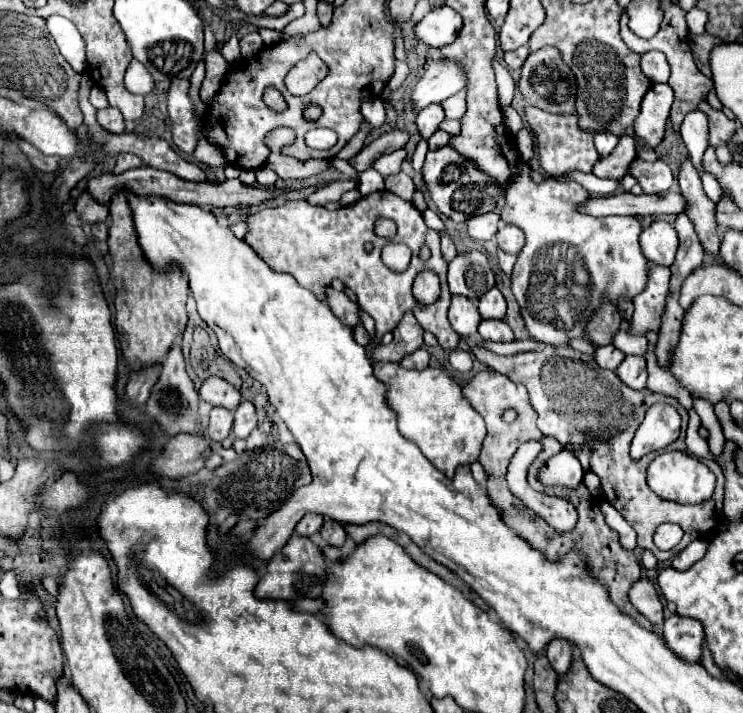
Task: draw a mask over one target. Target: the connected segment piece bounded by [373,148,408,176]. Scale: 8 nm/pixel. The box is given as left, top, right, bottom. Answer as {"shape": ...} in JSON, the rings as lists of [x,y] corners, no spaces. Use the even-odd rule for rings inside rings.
{"shape":[[[399,148],[399,150],[395,150],[393,154],[385,154],[383,158],[379,158],[379,160],[373,164],[373,168],[379,170],[383,176],[387,176],[387,174],[397,174],[399,168],[401,168],[401,162],[407,158],[407,155],[408,153],[405,152],[405,148]]]}

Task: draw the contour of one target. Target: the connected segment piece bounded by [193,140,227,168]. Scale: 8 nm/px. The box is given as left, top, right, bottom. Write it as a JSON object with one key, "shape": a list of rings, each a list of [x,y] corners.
{"shape":[[[199,140],[195,154],[193,154],[201,164],[209,164],[209,166],[225,166],[227,162],[223,162],[223,158],[219,156],[219,152],[215,152],[215,148],[211,144],[207,144],[205,140]]]}

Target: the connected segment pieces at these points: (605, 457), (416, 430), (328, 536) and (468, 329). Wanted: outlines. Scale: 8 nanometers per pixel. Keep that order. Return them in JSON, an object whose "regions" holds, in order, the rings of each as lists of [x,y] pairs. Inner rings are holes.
{"regions":[[[[461,338],[461,340],[469,346],[471,354],[481,364],[485,364],[487,368],[491,368],[495,372],[505,374],[513,382],[525,384],[525,388],[529,390],[529,396],[531,396],[531,406],[535,408],[535,412],[539,416],[537,426],[545,436],[553,436],[561,444],[571,444],[571,446],[579,446],[579,444],[591,446],[593,444],[595,446],[595,452],[591,456],[591,468],[601,478],[601,488],[607,496],[605,500],[635,528],[639,548],[651,550],[657,556],[657,560],[663,562],[663,560],[669,560],[675,554],[679,554],[689,542],[697,540],[699,534],[705,536],[715,526],[719,526],[719,522],[723,518],[723,480],[725,480],[721,474],[721,468],[715,468],[715,476],[717,476],[715,494],[701,504],[683,506],[683,504],[667,502],[667,500],[659,498],[653,490],[649,490],[649,486],[645,482],[645,468],[653,458],[651,454],[643,456],[641,460],[633,460],[629,454],[629,446],[635,436],[635,430],[637,430],[639,422],[643,420],[645,410],[649,410],[655,402],[667,402],[667,404],[675,406],[675,410],[681,414],[681,418],[683,418],[681,438],[673,444],[673,448],[687,450],[685,430],[687,430],[689,414],[675,398],[651,392],[647,388],[641,392],[635,392],[635,390],[627,388],[617,378],[615,372],[599,368],[595,364],[593,356],[577,352],[569,346],[545,346],[543,350],[537,350],[537,352],[519,352],[513,356],[499,356],[499,354],[487,350],[485,346],[481,346],[477,338]],[[581,408],[601,410],[603,414],[609,414],[609,416],[605,416],[601,420],[601,424],[593,424],[593,416],[589,416],[589,424],[581,424]],[[619,408],[633,408],[631,424],[623,424],[623,416],[621,416],[623,412]],[[611,414],[617,414],[617,416],[611,416]],[[661,522],[679,524],[685,532],[681,544],[677,544],[669,552],[659,552],[657,546],[653,544],[653,532]]],[[[373,362],[373,374],[387,388],[385,400],[397,414],[399,432],[415,442],[439,472],[453,478],[459,464],[471,464],[477,460],[485,438],[485,422],[471,404],[467,404],[459,384],[445,370],[405,370],[397,362]]],[[[325,518],[323,528],[321,528],[321,536],[323,536],[323,540],[325,540],[327,544],[339,548],[339,546],[343,546],[347,532],[345,532],[345,528],[343,528],[339,522],[335,522],[335,520],[331,520],[331,518]]],[[[451,296],[449,306],[449,322],[461,336],[477,336],[477,326],[481,322],[481,316],[477,312],[477,306],[467,300],[467,296]]]]}

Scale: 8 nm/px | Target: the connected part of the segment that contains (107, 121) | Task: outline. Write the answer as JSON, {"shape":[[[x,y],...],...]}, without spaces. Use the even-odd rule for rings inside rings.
{"shape":[[[103,108],[103,110],[97,110],[97,122],[107,130],[107,132],[113,132],[113,134],[121,134],[125,130],[125,120],[121,116],[121,112],[117,108]]]}

